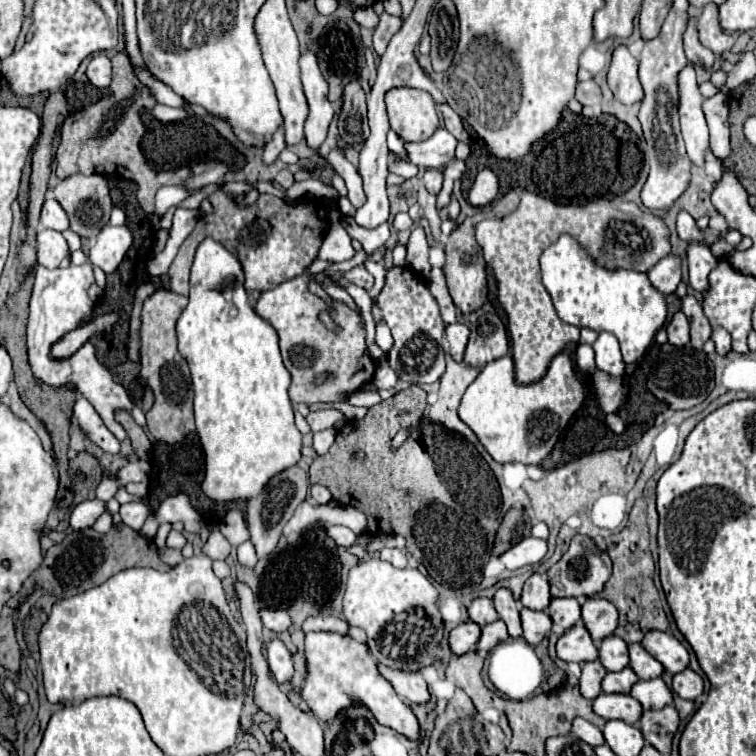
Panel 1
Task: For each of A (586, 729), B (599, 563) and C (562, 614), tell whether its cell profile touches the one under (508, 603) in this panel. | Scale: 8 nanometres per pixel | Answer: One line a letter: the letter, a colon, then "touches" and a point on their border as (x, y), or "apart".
A: apart
B: apart
C: apart

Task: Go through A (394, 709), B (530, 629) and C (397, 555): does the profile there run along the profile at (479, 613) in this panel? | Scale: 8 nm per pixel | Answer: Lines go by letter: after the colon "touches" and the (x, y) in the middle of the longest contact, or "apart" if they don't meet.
A: apart
B: apart
C: apart

